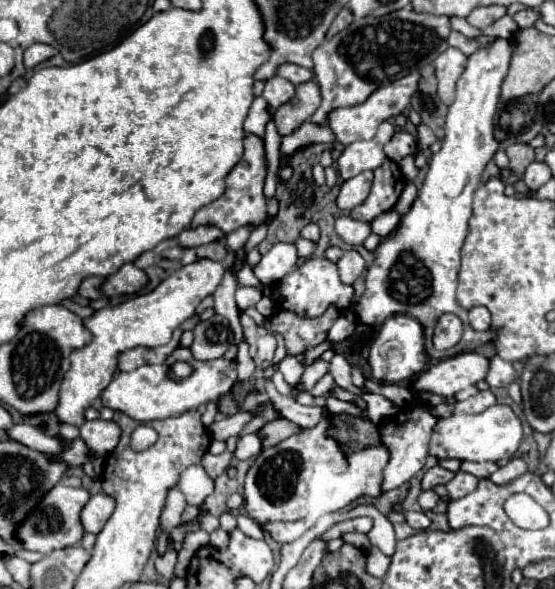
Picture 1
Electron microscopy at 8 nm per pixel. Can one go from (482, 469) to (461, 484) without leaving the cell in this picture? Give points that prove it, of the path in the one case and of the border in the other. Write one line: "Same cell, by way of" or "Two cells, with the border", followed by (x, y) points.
Two cells, with the border (461, 471), (466, 472), (467, 474), (472, 474), (473, 476), (480, 478), (482, 481)

